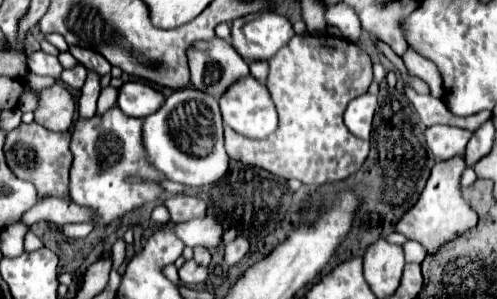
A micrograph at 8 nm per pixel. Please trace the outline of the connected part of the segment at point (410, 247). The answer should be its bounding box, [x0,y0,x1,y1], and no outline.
[404,240,426,262]

